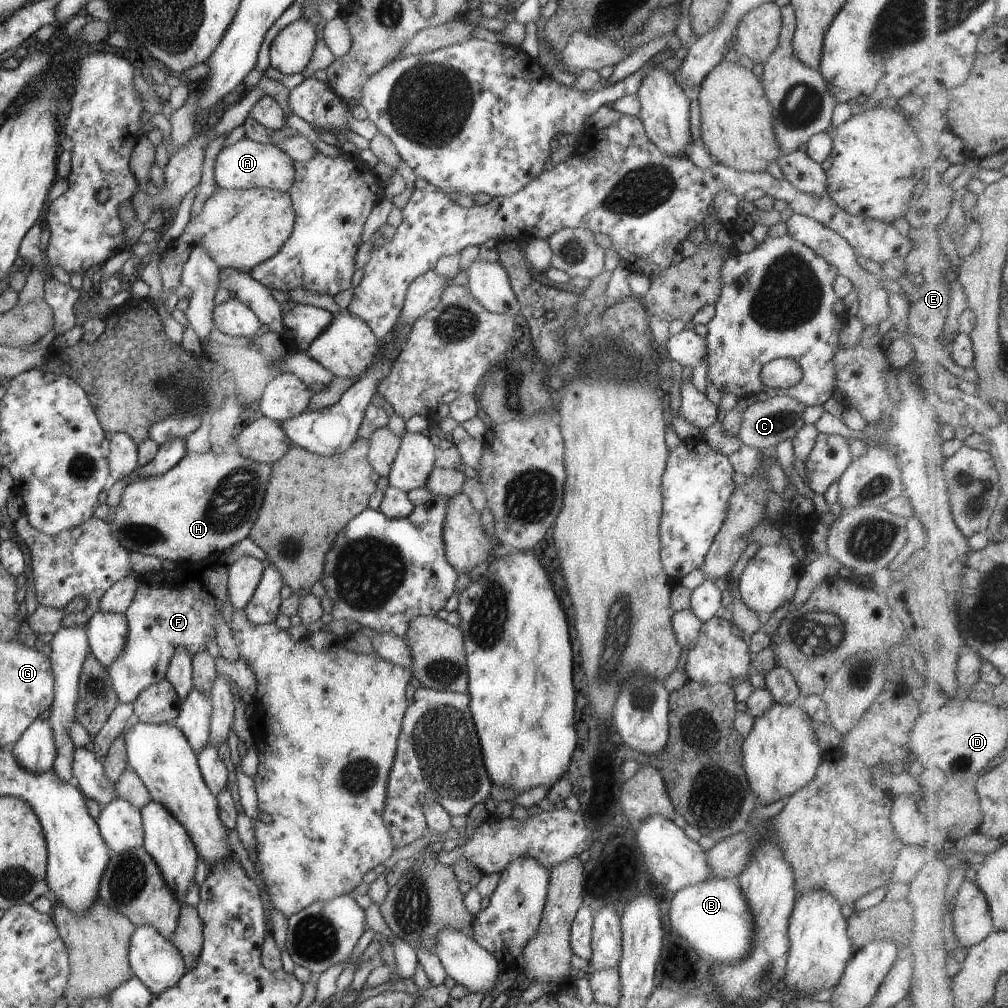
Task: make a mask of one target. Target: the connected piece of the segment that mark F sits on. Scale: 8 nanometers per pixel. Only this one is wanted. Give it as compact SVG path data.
M246 537L215 554L212 559L176 564L173 570L160 569L143 572L143 577L137 576L133 599L123 615L127 622L123 649L105 669L118 703L134 702L143 689L164 679L178 647L191 656L206 651L207 644L216 636L213 612L220 611L228 594L229 562L244 555L265 561L264 551Z

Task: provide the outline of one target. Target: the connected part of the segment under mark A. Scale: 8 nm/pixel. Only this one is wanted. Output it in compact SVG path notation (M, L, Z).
M243 138L230 146L223 146L213 166L214 184L219 189L263 189L287 192L293 183L293 160L273 144L259 144Z

